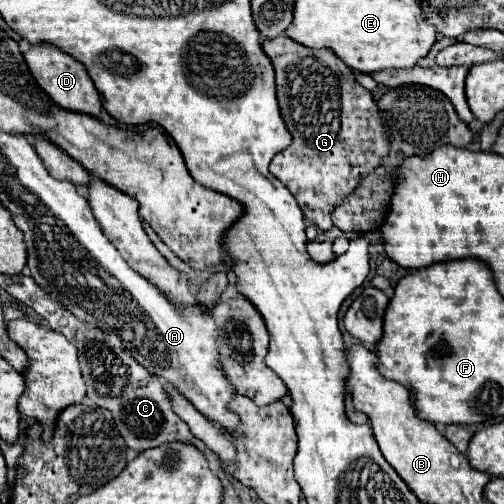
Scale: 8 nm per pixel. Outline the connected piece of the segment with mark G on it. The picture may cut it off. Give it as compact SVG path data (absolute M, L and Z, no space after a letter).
M277 36L263 42L265 54L271 58L275 66L277 76L277 96L279 106L283 112L283 120L293 134L293 142L287 150L279 152L271 160L271 174L279 178L291 194L297 198L305 218L315 224L321 230L331 228L331 214L333 210L361 184L363 176L371 174L375 168L381 166L381 162L389 156L391 142L385 134L385 126L381 120L381 112L377 108L377 102L373 100L371 92L365 90L357 80L351 68L343 64L335 56L335 52L327 48L307 48L289 36Z

